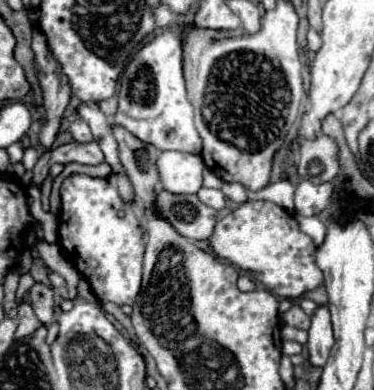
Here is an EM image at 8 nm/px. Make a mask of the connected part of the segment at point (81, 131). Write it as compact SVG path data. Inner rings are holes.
M81 119L73 121L71 127L69 127L69 131L73 135L73 141L91 141L93 139L91 131L89 131L89 125L85 121L81 121Z

